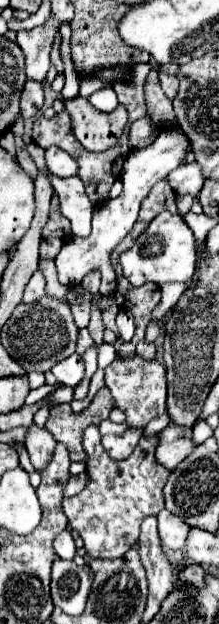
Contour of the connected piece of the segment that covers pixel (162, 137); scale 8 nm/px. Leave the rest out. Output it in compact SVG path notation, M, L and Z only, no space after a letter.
M171 127L159 133L157 141L141 151L131 151L123 163L123 171L121 171L121 181L123 181L123 193L117 199L111 201L103 201L95 213L93 213L93 231L87 239L67 239L67 243L63 243L61 253L55 258L57 275L59 281L66 286L74 286L81 283L81 279L91 271L91 269L101 269L101 285L99 293L102 295L110 295L116 289L117 277L111 263L109 263L109 255L115 249L115 245L133 229L135 221L137 221L137 213L139 213L139 205L141 201L147 197L147 193L151 191L151 187L165 179L173 169L177 169L179 165L183 165L185 155L193 151L193 145L189 141L189 137L185 133L179 131L179 127Z

